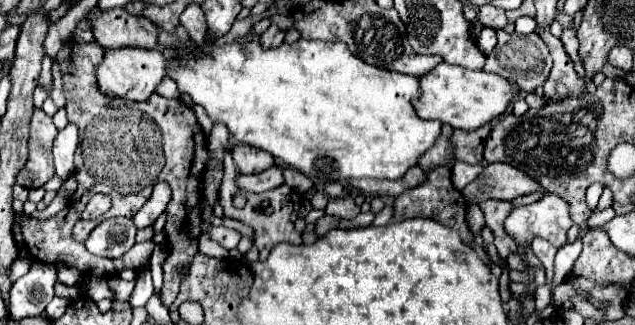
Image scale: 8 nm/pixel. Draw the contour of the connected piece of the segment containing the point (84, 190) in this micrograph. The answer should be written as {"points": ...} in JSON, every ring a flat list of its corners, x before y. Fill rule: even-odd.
{"points":[[71,43,71,47,61,51,57,57,63,71,65,89,65,109,71,123,79,127,79,147,75,151,75,179,77,191,71,197,71,205,77,213,83,211,85,203,95,193,109,193,113,199,111,209,99,219,105,221,115,215,133,217,149,199,151,185,157,181,167,181,171,185,173,197,169,201,169,215,165,223,165,233,169,241,169,255,163,263,163,305,173,305,179,293,179,269,191,265,197,253,197,241,201,235,201,209,197,175,203,173,207,165,207,141,201,125,191,107,181,99,167,99,153,95,149,103,129,103,125,99,107,97,97,87,97,65,103,61,105,49,97,43],[187,149,187,155,185,155],[195,163,195,179,191,179]]}

